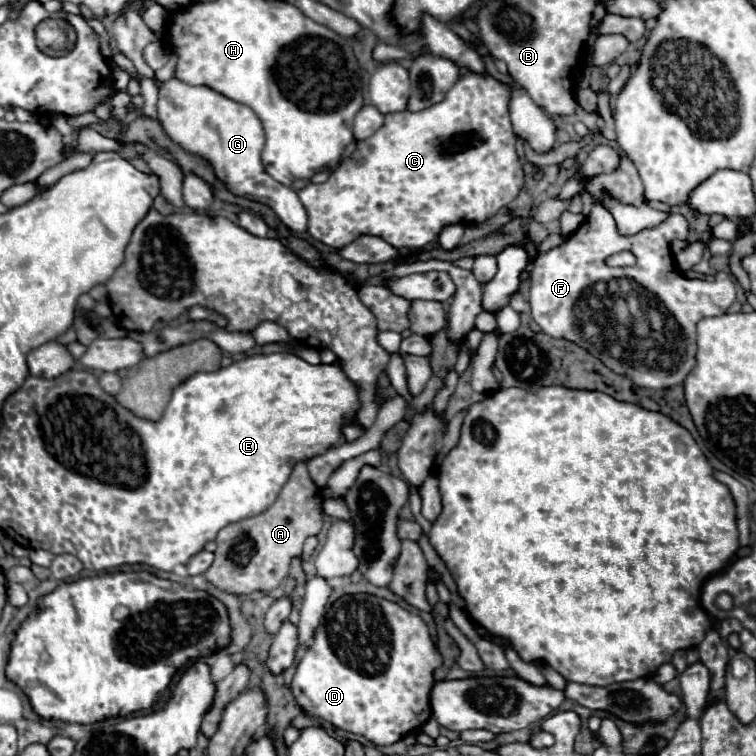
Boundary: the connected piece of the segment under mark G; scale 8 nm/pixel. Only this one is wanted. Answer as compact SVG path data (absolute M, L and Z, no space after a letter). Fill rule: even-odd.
M179 78L161 84L158 100L158 121L171 140L181 144L187 152L207 158L217 178L233 194L271 206L289 230L297 234L307 232L307 212L295 190L273 180L261 164L265 134L261 120L249 106L233 102L209 86L191 86Z

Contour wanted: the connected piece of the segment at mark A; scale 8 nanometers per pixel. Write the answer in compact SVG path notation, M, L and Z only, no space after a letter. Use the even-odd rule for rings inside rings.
M297 462L291 478L279 492L275 504L251 518L227 524L219 530L215 544L217 550L213 564L205 572L205 578L217 588L231 594L251 594L257 590L275 590L289 574L293 556L299 556L307 536L313 536L323 526L323 496L309 478L305 462Z

